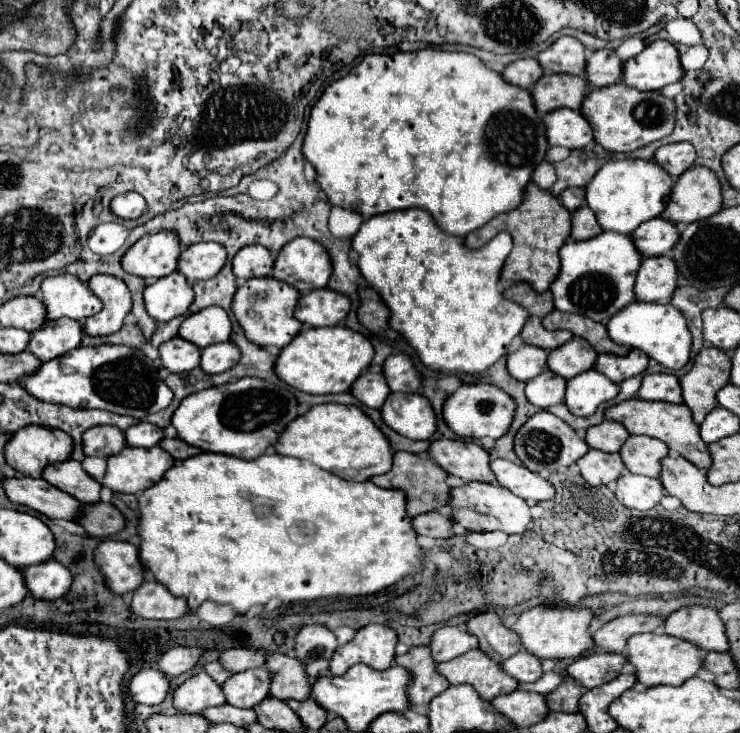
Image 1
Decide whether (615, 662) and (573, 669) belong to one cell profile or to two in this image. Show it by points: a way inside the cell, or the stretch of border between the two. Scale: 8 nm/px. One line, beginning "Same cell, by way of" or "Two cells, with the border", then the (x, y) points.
Same cell, by way of (610, 659)

